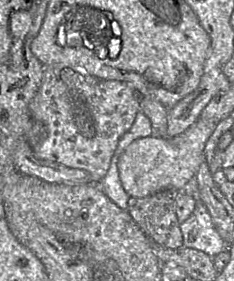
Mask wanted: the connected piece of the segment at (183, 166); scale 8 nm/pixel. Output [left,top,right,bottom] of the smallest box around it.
[118,120,218,198]

